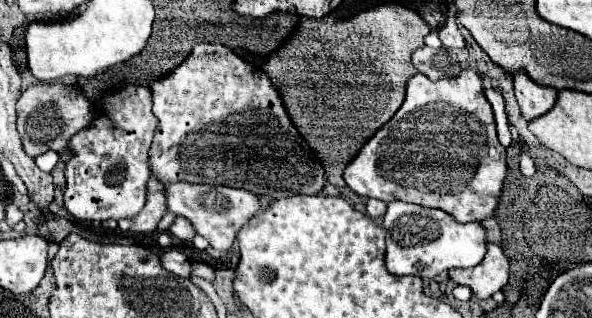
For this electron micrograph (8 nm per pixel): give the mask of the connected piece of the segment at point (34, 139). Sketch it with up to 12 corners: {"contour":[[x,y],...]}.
{"contour":[[34,84],[18,104],[28,156],[64,150],[92,104],[64,84]]}

